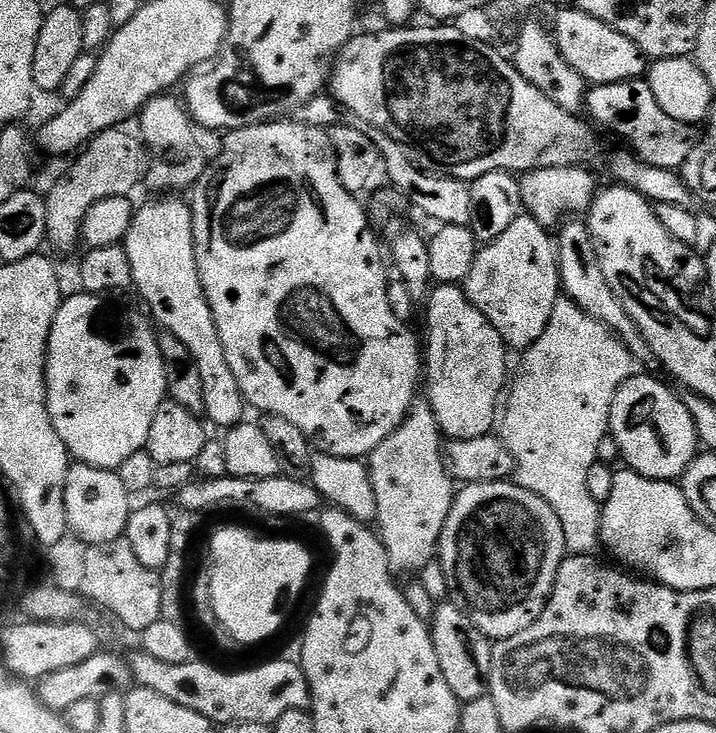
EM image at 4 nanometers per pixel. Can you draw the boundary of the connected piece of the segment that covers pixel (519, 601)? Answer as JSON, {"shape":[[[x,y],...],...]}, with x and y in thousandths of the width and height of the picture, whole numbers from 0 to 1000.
{"shape":[[[697,655],[696,658],[673,658],[672,660],[648,660],[644,667],[644,671],[641,667],[635,673],[631,694],[623,707],[623,718],[615,730],[612,768],[615,768],[617,778],[623,783],[627,804],[644,813],[641,817],[651,825],[659,846],[668,854],[668,859],[673,859],[676,868],[691,876],[712,870],[718,865],[729,865],[729,859],[735,859],[735,854],[740,854],[747,849],[757,838],[760,828],[765,825],[765,819],[771,814],[771,802],[777,798],[779,778],[785,772],[788,763],[791,763],[791,734],[785,723],[785,712],[779,712],[779,701],[774,701],[771,692],[756,677],[746,674],[740,668],[735,668],[730,663],[719,658]]]}

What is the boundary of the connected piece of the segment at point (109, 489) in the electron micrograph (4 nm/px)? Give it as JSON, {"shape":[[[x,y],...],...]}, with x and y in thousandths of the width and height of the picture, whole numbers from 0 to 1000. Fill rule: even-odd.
{"shape":[[[102,632],[92,647],[92,701],[95,703],[95,718],[99,730],[113,731],[119,744],[152,742],[172,733],[176,723],[179,703],[183,701],[187,688],[182,685],[182,674],[176,663],[170,663],[170,652],[166,643],[149,638],[133,638],[124,633]]]}

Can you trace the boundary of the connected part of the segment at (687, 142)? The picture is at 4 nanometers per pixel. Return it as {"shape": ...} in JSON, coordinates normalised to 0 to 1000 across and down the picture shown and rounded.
{"shape":[[[899,106],[831,116],[820,127],[818,153],[839,176],[851,175],[858,184],[867,186],[877,195],[873,198],[908,226],[954,231],[975,195],[973,176],[958,166],[947,166],[947,161],[936,161],[936,156],[919,145],[919,134],[913,134],[913,123],[908,123]]]}

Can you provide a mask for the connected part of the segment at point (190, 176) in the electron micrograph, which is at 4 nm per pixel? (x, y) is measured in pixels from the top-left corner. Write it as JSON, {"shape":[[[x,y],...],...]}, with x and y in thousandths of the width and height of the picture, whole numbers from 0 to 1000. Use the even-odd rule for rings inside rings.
{"shape":[[[240,128],[215,131],[193,154],[193,186],[209,209],[204,251],[218,265],[251,265],[256,263],[256,256],[267,258],[293,222],[292,214],[285,214],[285,207],[274,192],[275,171],[270,169],[261,146],[247,132],[246,136]]]}

